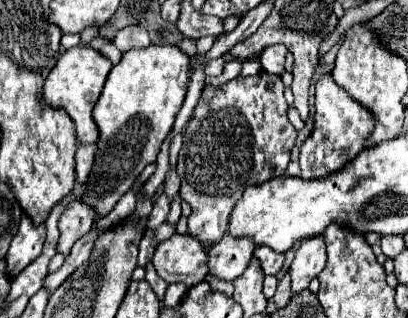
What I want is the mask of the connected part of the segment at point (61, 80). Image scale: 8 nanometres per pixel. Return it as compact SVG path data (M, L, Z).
M77 45L59 55L57 65L51 69L51 73L45 79L43 99L49 105L63 107L69 113L69 117L73 119L73 123L77 127L77 139L83 145L97 143L97 139L99 139L99 129L93 121L93 107L101 95L103 83L111 71L111 67L113 67L113 63L107 57L103 57L99 51L95 51L87 45Z

